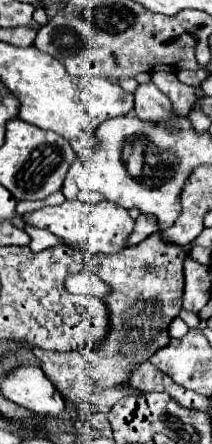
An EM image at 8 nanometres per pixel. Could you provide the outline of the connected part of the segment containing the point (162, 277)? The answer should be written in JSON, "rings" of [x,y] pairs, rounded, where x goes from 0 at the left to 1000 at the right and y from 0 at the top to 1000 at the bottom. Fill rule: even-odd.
{"rings":[[[731,523],[656,550],[656,577],[646,554],[618,554],[552,572],[448,572],[401,590],[401,613],[458,617],[533,649],[495,671],[524,698],[524,752],[486,779],[429,779],[344,797],[203,784],[156,788],[203,820],[212,847],[335,901],[392,901],[458,874],[533,874],[561,860],[608,860],[618,829],[703,811],[722,793],[788,779],[807,766],[788,739],[863,694],[863,586],[882,581],[882,568],[825,563],[844,559],[825,550],[759,545],[750,527],[759,523]]]}

